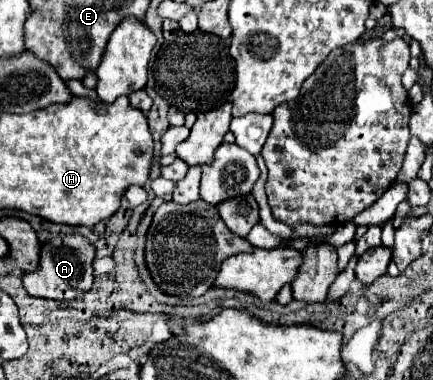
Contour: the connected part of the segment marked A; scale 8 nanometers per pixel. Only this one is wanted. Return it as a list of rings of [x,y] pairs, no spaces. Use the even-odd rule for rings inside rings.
[[[58,234],[40,248],[40,262],[34,272],[22,274],[22,284],[30,296],[40,298],[54,298],[54,300],[70,300],[78,298],[84,290],[92,286],[92,262],[94,262],[96,248],[90,240],[82,234]]]

